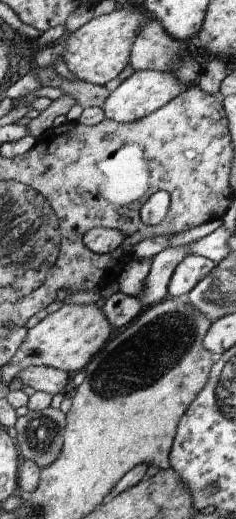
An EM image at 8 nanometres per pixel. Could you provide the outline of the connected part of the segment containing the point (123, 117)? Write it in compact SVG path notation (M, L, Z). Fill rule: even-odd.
M139 70L131 77L123 80L121 85L111 92L109 99L103 104L104 117L113 119L119 123L131 123L137 119L143 119L147 115L161 109L171 99L177 97L183 89L177 77L170 72L157 70Z

